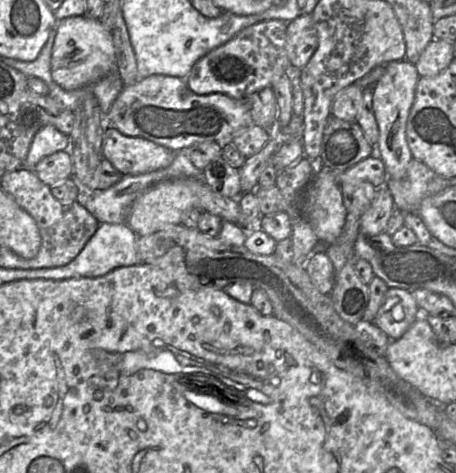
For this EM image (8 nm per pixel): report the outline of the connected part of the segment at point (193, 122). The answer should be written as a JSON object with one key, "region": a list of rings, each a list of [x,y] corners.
{"region":[[[159,74],[141,78],[133,85],[124,86],[106,114],[106,127],[113,127],[127,136],[143,137],[174,152],[188,149],[200,142],[231,143],[237,134],[251,124],[253,123],[248,103],[223,93],[198,95],[189,89],[184,79]]]}

